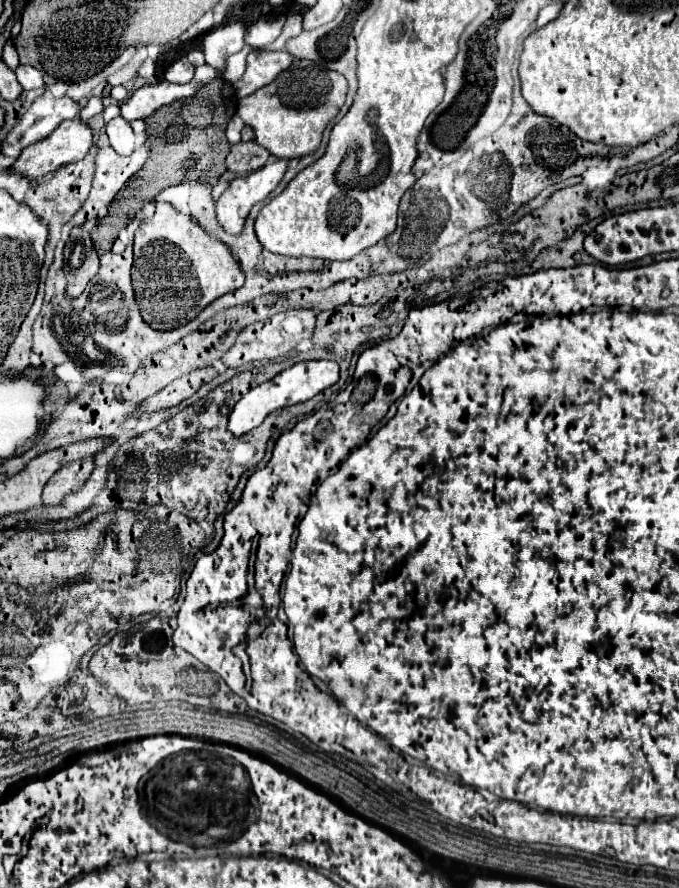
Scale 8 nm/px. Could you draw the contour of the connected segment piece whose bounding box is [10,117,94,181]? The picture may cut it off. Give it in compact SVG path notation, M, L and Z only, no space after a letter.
M76 117L72 121L62 121L62 125L58 129L54 129L44 141L38 141L34 145L28 145L20 153L20 157L14 161L14 165L10 167L10 173L22 173L24 177L36 181L42 175L60 169L62 165L82 161L88 155L88 151L90 151L92 145L94 145L92 143L92 129L86 123L82 123L82 119Z

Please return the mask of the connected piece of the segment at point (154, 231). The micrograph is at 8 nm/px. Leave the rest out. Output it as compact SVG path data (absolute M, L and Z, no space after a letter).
M156 203L156 213L136 231L132 285L144 321L156 323L156 329L174 329L192 321L208 303L242 287L244 281L244 271L230 249L170 203Z

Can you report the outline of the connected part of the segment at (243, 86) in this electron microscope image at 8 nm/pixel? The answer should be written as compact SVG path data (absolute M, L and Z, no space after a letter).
M250 51L246 73L238 83L234 83L236 96L243 98L270 85L284 69L290 67L290 63L292 55L288 51Z

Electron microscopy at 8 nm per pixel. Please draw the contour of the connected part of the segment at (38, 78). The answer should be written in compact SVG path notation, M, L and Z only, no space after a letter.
M18 65L16 77L18 77L18 81L20 81L24 91L32 91L32 89L38 89L38 87L44 85L42 75L38 73L38 69L32 69L28 65Z

